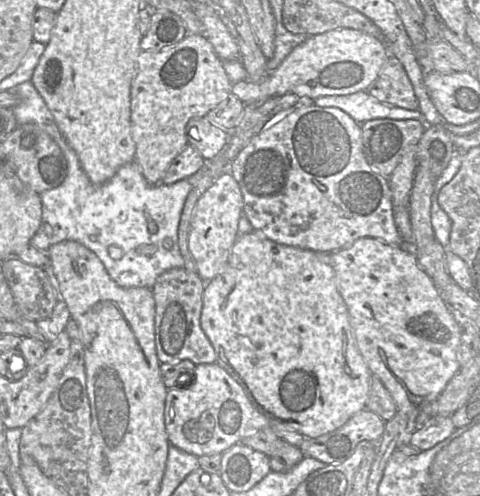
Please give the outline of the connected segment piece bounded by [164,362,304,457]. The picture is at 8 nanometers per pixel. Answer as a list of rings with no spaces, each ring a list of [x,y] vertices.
[[[216,362],[197,365],[188,385],[168,389],[164,421],[170,445],[197,457],[223,453],[246,436],[265,428],[272,429],[283,441],[299,448],[304,439],[301,433],[280,422],[270,421],[256,409],[241,385]]]

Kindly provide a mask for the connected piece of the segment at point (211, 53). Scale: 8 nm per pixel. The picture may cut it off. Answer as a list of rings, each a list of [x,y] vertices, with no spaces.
[[[187,34],[177,44],[158,51],[141,51],[136,62],[136,72],[131,84],[130,121],[131,135],[136,146],[135,162],[145,180],[157,185],[171,162],[188,145],[185,129],[191,119],[205,117],[231,95],[232,83],[224,69],[223,61],[211,43],[201,35]]]

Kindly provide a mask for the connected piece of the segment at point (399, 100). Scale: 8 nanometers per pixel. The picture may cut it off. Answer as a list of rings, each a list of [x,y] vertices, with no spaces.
[[[389,55],[367,92],[380,102],[408,110],[418,110],[418,99],[401,62]]]

